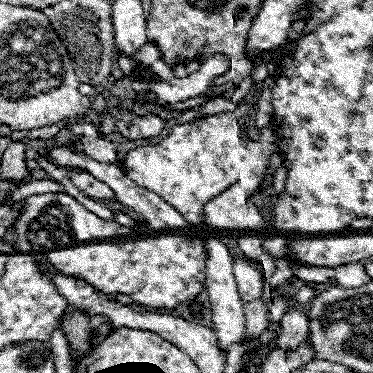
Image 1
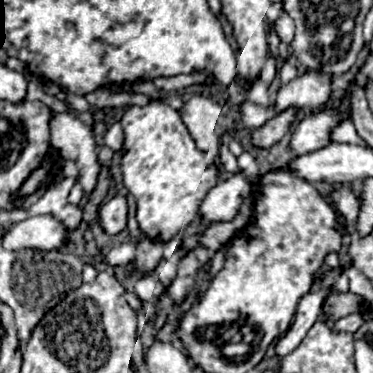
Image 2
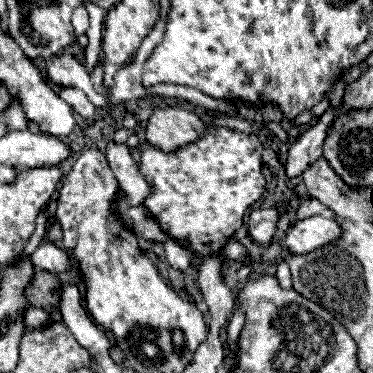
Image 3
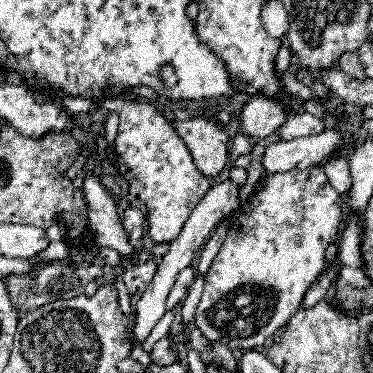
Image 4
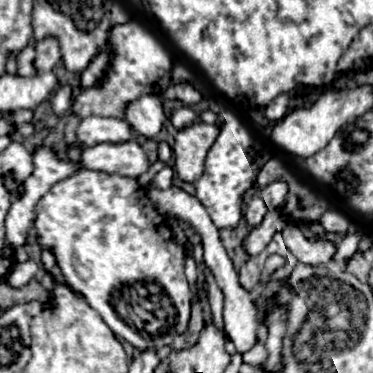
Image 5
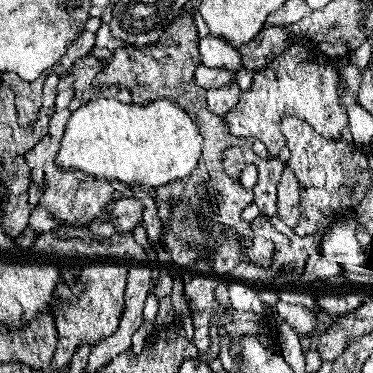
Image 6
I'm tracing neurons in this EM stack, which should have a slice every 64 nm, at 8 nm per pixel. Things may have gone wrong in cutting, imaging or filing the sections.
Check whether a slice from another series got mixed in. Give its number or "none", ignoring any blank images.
6

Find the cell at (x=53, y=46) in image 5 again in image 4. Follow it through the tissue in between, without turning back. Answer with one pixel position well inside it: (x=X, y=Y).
(x=349, y=63)

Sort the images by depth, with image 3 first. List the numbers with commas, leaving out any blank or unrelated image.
3, 2, 1, 4, 5

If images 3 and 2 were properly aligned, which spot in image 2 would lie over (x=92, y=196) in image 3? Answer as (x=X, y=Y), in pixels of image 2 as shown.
(x=281, y=214)

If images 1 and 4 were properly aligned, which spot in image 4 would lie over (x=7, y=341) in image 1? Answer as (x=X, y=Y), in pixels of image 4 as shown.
(x=357, y=364)

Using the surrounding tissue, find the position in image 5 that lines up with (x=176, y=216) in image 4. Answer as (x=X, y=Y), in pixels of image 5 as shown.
(x=219, y=208)

